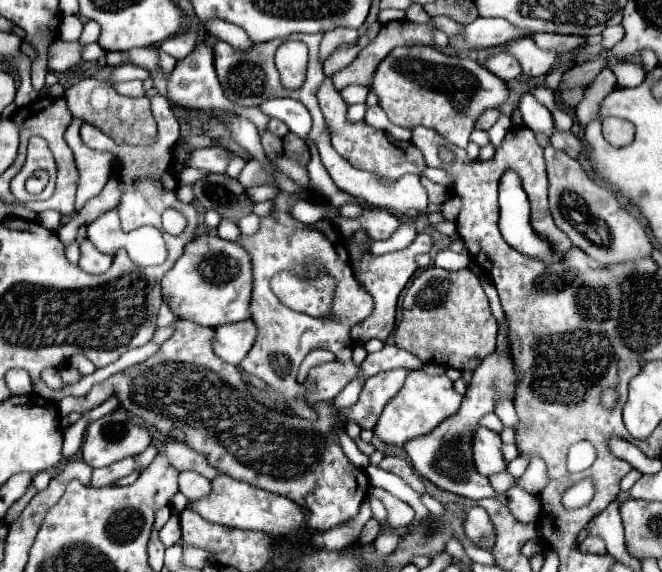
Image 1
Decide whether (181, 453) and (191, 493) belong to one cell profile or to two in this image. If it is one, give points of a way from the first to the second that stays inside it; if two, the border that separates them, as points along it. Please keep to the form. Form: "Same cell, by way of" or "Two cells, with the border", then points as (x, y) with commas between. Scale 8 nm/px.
Two cells, with the border (180, 473), (182, 471), (195, 471), (196, 473), (202, 474), (205, 478), (208, 478), (211, 481)

